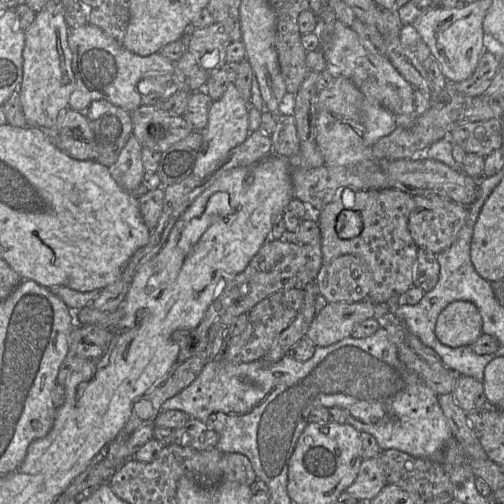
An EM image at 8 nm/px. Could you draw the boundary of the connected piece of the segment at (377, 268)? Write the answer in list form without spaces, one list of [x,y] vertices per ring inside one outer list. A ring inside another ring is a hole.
[[[393,188],[354,191],[353,199],[342,199],[337,193],[333,200],[319,212],[313,212],[311,219],[316,221],[321,232],[323,264],[328,264],[342,255],[355,255],[368,266],[373,287],[368,299],[374,304],[383,305],[394,296],[402,296],[413,287],[414,271],[417,262],[418,246],[413,241],[408,218],[415,206],[412,195]],[[344,209],[358,212],[362,218],[361,233],[352,239],[343,240],[336,232],[336,219]]]

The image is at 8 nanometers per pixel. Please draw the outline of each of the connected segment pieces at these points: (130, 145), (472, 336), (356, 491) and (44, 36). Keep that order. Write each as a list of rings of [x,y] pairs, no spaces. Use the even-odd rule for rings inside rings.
[[[134,135],[129,137],[117,161],[109,169],[116,183],[130,193],[142,184],[145,173],[142,146]]]
[[[454,301],[438,316],[437,339],[451,348],[470,346],[482,335],[482,318],[475,304]]]
[[[379,455],[362,461],[355,481],[345,492],[356,498],[359,503],[367,503],[374,499],[386,485],[386,473]]]
[[[47,3],[25,31],[19,93],[27,126],[50,128],[59,114],[69,107],[69,98],[75,87],[72,52],[68,45],[69,29],[60,3]]]

